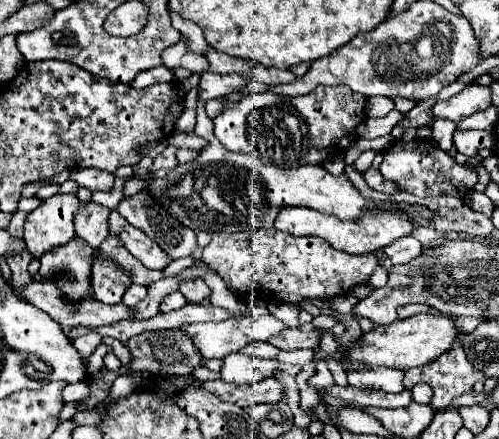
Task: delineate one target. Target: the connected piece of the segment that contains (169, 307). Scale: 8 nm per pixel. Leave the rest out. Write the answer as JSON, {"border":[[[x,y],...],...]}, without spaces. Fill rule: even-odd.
{"border":[[[172,293],[172,295],[168,295],[168,297],[164,297],[164,301],[160,303],[160,311],[162,313],[168,313],[168,311],[176,311],[176,309],[182,309],[184,305],[186,305],[188,301],[186,301],[186,297],[182,295],[182,293]]]}

